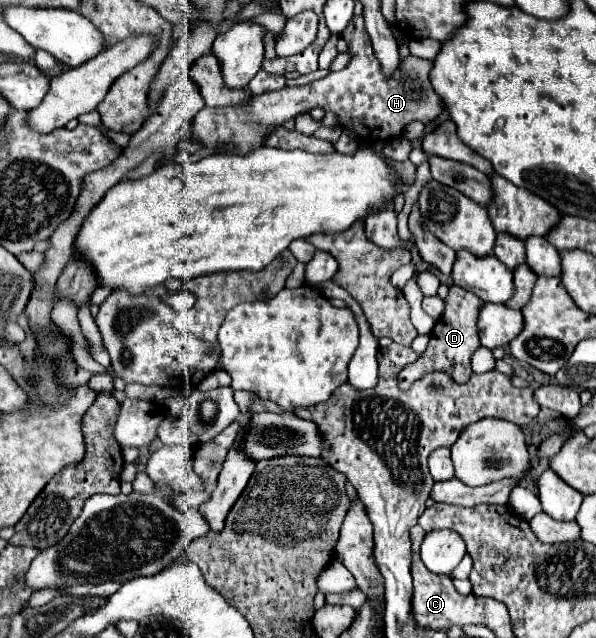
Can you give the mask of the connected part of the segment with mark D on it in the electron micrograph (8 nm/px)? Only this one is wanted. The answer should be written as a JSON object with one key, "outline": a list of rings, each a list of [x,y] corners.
{"outline":[[[451,286],[449,296],[445,300],[445,312],[443,316],[437,320],[433,332],[431,332],[431,340],[429,340],[429,348],[421,354],[419,360],[415,360],[413,364],[407,364],[407,368],[403,368],[403,372],[399,374],[399,384],[401,388],[409,388],[409,384],[417,378],[421,378],[425,372],[431,370],[445,370],[449,372],[455,382],[467,382],[471,372],[471,354],[479,348],[479,334],[477,334],[477,312],[481,308],[481,300],[459,288],[459,286]]]}

